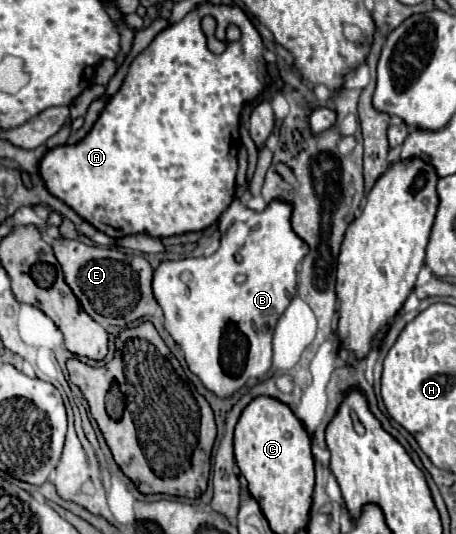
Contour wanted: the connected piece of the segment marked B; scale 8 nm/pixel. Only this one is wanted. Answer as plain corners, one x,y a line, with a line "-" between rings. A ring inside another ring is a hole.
235,198
219,218
219,228
225,228
225,232
221,234
221,246
215,254
207,258
163,260
155,270
153,292
165,312
167,332
185,352
189,370
221,398
231,396
249,378
263,376
271,368
273,328
283,310
289,306
289,300
295,296
297,264
309,252
309,246
293,232
289,224
291,212
293,206
285,204
285,200
271,200
263,212
255,212
-
235,254
241,254
241,262
235,260
-
239,274
245,276
245,282
241,284
235,282
235,276

